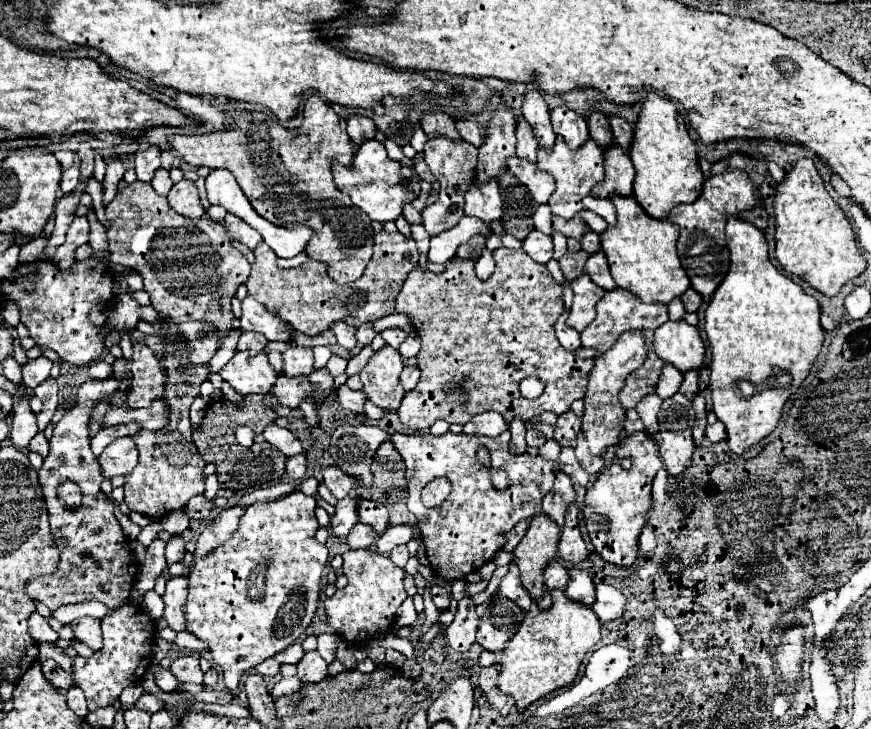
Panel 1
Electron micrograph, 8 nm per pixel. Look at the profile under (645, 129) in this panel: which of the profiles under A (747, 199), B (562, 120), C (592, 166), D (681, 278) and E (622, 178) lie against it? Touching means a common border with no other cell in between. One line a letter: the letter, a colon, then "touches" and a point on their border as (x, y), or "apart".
A: touches (689, 202)
B: apart
C: apart
D: touches (645, 210)
E: touches (634, 170)

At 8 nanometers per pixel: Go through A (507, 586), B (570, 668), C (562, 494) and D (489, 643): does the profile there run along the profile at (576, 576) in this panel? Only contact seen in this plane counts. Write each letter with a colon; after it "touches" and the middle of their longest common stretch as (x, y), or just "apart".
A: apart
B: touches (575, 601)
C: apart
D: apart

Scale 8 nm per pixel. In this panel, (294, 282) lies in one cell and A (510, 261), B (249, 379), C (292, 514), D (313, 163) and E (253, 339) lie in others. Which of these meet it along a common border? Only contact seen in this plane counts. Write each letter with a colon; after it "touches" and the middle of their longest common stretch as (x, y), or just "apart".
A: touches (401, 288)
B: apart
C: apart
D: touches (347, 282)
E: apart

